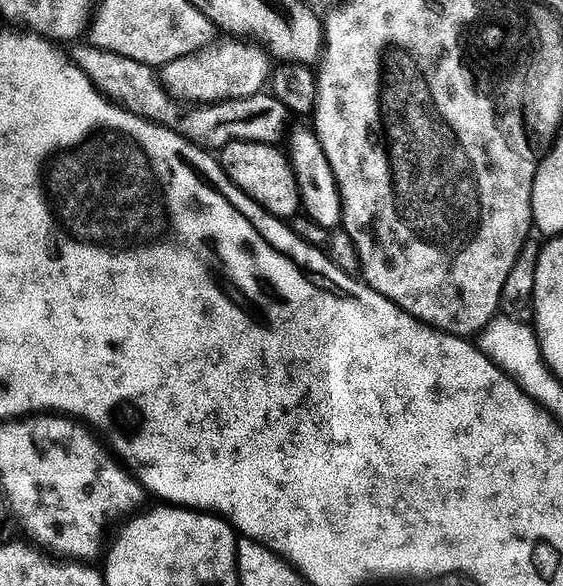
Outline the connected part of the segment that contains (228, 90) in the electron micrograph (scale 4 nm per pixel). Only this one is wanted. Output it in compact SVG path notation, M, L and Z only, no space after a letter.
M249 43L225 45L221 53L217 47L200 55L180 57L160 66L159 84L178 103L189 107L217 105L221 101L234 101L243 96L243 91L261 91L271 77L271 61L260 48Z

